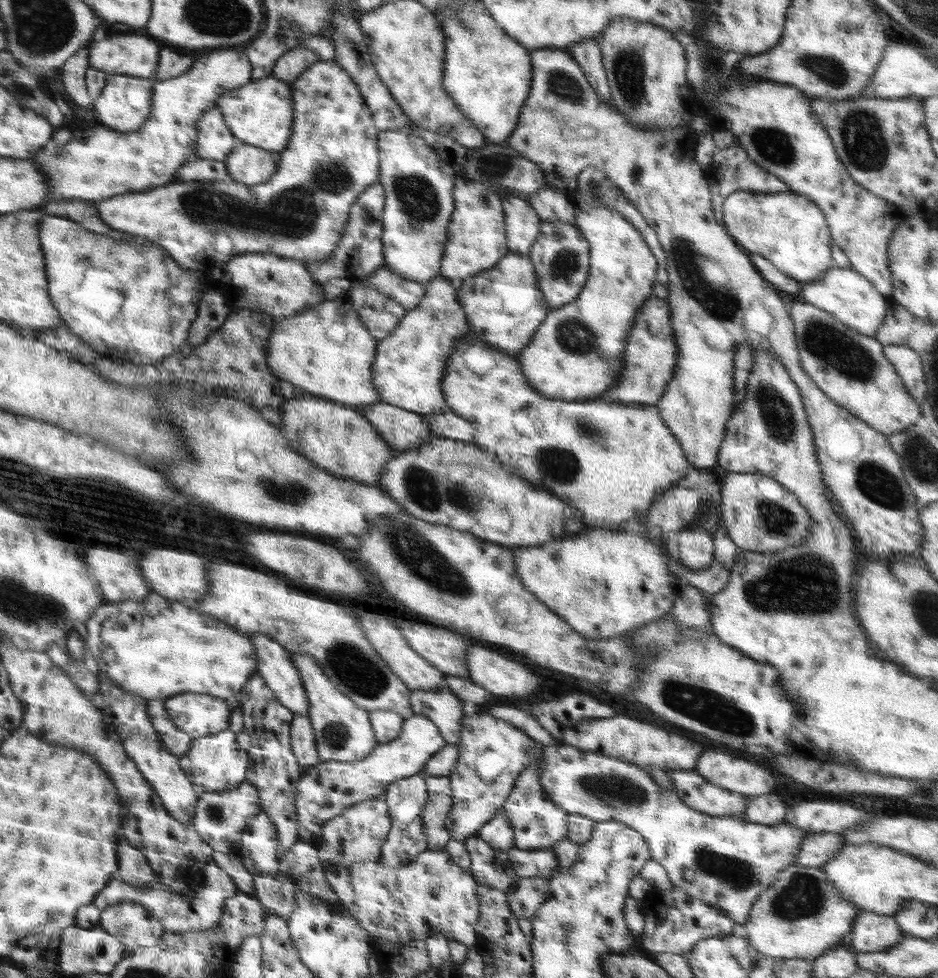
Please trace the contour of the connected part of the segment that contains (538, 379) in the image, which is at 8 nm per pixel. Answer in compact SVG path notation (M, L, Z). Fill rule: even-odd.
M580 199L576 200L576 202L580 202L579 208L578 204L572 204L572 206L574 206L574 212L576 212L576 214L574 213L576 225L580 231L582 231L582 235L586 237L590 245L590 274L588 274L588 280L586 280L586 284L582 287L582 291L578 294L577 298L573 302L560 306L560 308L555 311L551 311L548 316L546 316L546 321L542 322L539 330L532 334L528 346L522 348L523 350L520 353L513 356L519 362L520 369L524 371L528 383L530 383L536 391L540 391L542 395L551 399L569 399L570 401L578 401L582 400L582 398L599 398L602 394L606 393L606 390L610 390L610 388L616 384L616 382L612 382L612 380L614 380L612 376L606 376L606 360L608 360L608 356L612 356L612 358L622 358L624 348L626 348L626 340L628 340L630 331L633 330L635 319L638 317L642 306L653 296L652 286L654 286L656 270L658 268L656 257L652 254L652 251L650 251L648 243L644 241L642 233L640 233L626 217L622 216L620 211L614 209L614 207L600 205L600 203L594 205L594 203L586 203L580 201Z

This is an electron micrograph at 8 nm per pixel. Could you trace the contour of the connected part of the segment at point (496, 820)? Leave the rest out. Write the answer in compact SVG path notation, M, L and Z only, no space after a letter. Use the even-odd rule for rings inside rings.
M502 810L482 826L477 836L488 842L490 847L503 853L515 848L512 823L509 822L508 814Z

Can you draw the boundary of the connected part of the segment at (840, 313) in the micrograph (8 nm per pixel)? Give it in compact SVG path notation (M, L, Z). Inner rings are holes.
M831 265L820 279L808 282L802 292L807 304L832 314L846 327L866 336L875 337L876 331L885 322L889 297L875 290L873 283L853 267L838 268Z

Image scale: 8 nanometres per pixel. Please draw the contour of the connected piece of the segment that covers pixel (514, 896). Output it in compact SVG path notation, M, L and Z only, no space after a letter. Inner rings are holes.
M519 877L518 882L506 892L509 906L517 919L531 920L546 899L550 878L524 878Z

